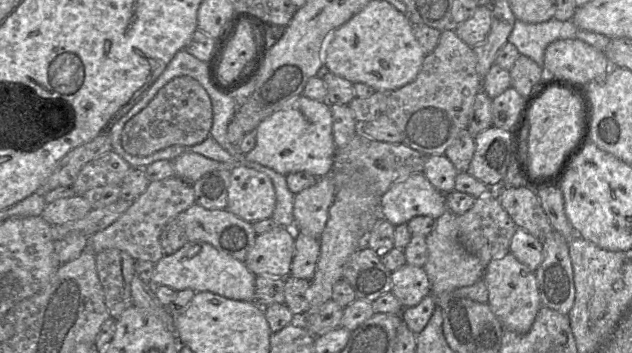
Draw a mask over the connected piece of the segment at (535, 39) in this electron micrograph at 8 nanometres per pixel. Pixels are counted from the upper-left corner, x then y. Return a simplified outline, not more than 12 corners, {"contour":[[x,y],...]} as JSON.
{"contour":[[516,19],[508,42],[543,67],[547,46],[580,39],[602,52],[605,35],[572,20]]}

